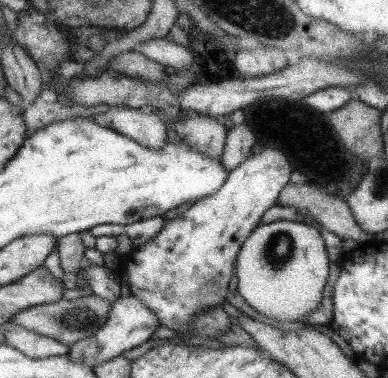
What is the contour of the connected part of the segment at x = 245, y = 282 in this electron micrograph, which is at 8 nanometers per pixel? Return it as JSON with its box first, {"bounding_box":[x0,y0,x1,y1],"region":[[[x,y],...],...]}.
{"bounding_box":[236,220,330,322],"region":[[[278,220],[263,224],[257,226],[241,245],[236,262],[237,278],[239,279],[237,291],[249,304],[250,309],[268,318],[282,322],[301,320],[300,317],[319,308],[325,285],[328,282],[330,264],[325,241],[315,226],[291,220]]]}

